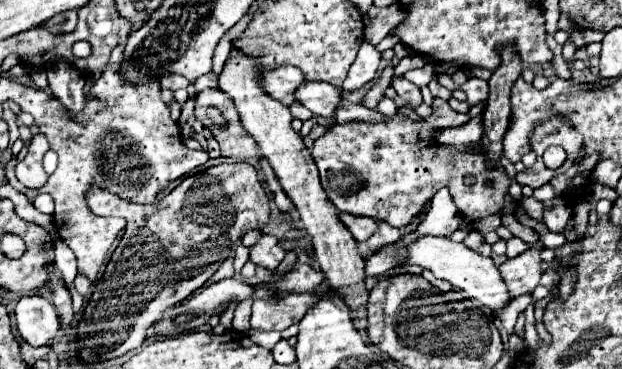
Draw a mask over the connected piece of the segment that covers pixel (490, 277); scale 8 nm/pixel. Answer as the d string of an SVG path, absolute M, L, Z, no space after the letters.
M420 236L420 240L416 240L408 246L408 256L404 262L406 264L418 264L418 266L430 270L436 278L450 282L458 290L466 290L470 294L470 298L482 300L482 304L494 312L502 310L510 302L510 294L506 290L506 284L502 282L500 272L494 266L492 258L484 258L484 256L476 254L474 250L466 248L464 244L452 242L448 238Z

